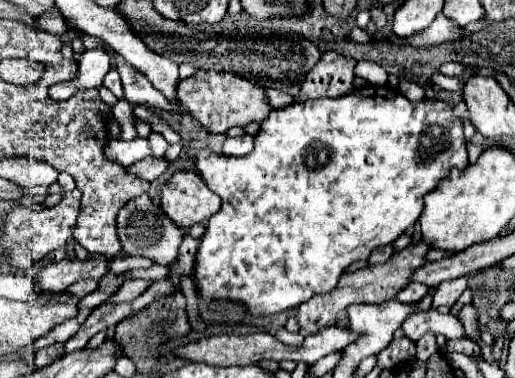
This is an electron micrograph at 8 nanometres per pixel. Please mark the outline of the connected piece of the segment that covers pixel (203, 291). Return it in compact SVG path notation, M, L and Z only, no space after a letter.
M365 86L359 90L353 90L347 96L341 98L321 98L321 100L311 100L311 102L295 102L287 108L273 110L271 116L261 124L261 130L257 132L255 138L255 150L251 154L242 157L225 156L216 154L201 140L189 140L183 142L181 136L159 122L159 118L145 106L135 108L135 116L141 120L147 120L151 124L151 130L161 132L169 144L185 144L189 160L197 166L201 178L205 184L221 198L221 210L209 218L207 230L201 238L197 256L195 256L195 268L193 268L193 278L195 278L195 288L201 300L209 306L215 300L227 300L227 302L239 302L247 308L247 314L253 318L259 316L271 316L283 310L297 308L301 302L307 302L315 294L329 294L335 290L339 276L345 272L345 268L353 262L367 260L369 254L383 246L395 242L409 226L413 226L421 212L423 212L423 196L435 188L435 184L445 178L451 168L465 168L467 166L467 148L465 148L465 138L463 138L463 124L457 116L451 112L453 108L445 102L409 102L401 92L389 90L385 86Z

